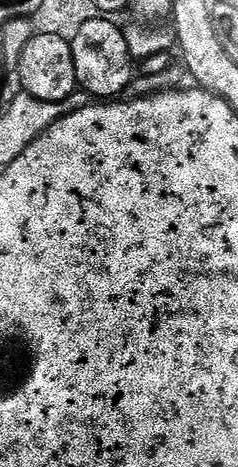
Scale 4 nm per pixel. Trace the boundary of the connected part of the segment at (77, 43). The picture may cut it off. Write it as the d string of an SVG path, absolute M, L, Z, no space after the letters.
M96 18L85 22L81 30L71 40L73 50L73 70L77 70L77 85L88 97L107 102L126 93L133 79L133 59L129 46L126 45L126 34L122 27L115 25L111 18Z

